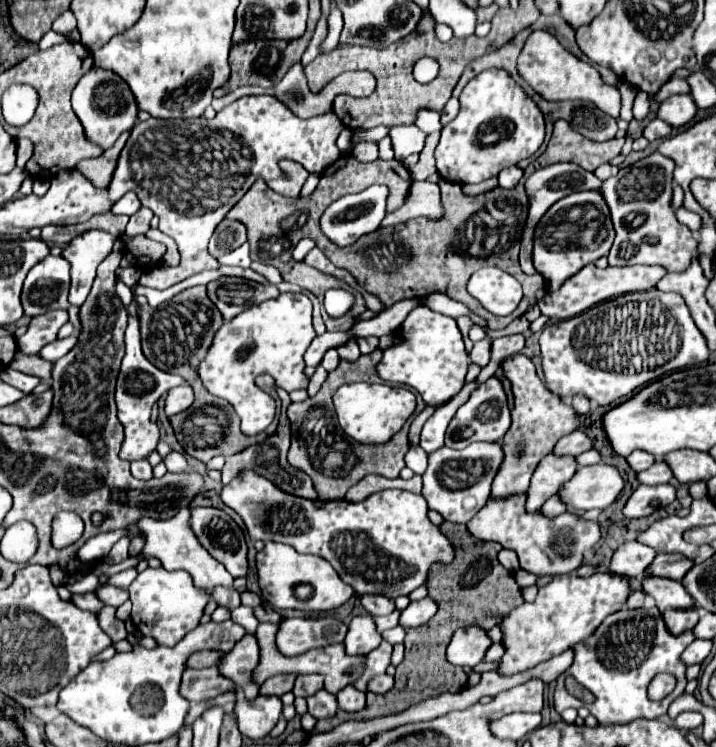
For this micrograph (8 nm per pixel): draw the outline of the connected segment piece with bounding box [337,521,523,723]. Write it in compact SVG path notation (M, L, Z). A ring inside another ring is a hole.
M443 521L439 529L447 535L455 537L455 567L441 567L441 571L433 573L431 579L425 583L429 597L439 605L439 611L421 627L409 629L405 637L405 659L395 669L395 687L383 695L367 693L367 705L363 711L355 715L345 715L339 711L339 721L363 721L383 715L401 713L411 705L417 705L421 701L433 699L435 695L443 695L453 687L453 693L465 687L467 675L461 667L455 667L447 663L445 659L445 647L451 639L451 635L459 627L493 627L497 625L497 619L493 615L503 615L511 611L513 607L519 607L523 603L521 589L517 587L513 575L497 561L497 553L501 549L499 543L479 541L475 539L465 525L455 525ZM513 601L513 607L511 607ZM425 693L425 695L415 695Z

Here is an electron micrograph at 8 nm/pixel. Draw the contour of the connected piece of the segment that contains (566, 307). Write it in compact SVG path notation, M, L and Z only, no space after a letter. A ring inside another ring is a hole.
M593 263L583 267L579 273L575 273L571 279L567 279L557 291L551 291L539 301L541 313L549 319L569 319L575 317L599 301L633 293L633 291L647 291L655 287L655 283L665 275L663 267L647 267L647 265L633 265L633 267L605 267L599 269Z

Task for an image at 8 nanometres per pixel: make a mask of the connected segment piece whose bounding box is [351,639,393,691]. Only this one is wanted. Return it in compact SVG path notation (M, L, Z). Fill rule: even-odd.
M383 639L383 643L381 643L375 651L367 653L367 655L365 655L367 667L363 669L363 675L361 675L357 681L353 681L351 685L353 685L355 689L359 689L359 691L367 691L367 681L369 681L373 675L377 675L377 673L386 672L391 662L391 649L393 649L391 643L387 643L387 641Z

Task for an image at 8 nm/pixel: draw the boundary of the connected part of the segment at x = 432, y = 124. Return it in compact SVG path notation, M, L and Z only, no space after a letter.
M419 111L415 125L425 133L429 133L429 131L433 131L437 127L441 129L441 115L435 113L435 111Z

